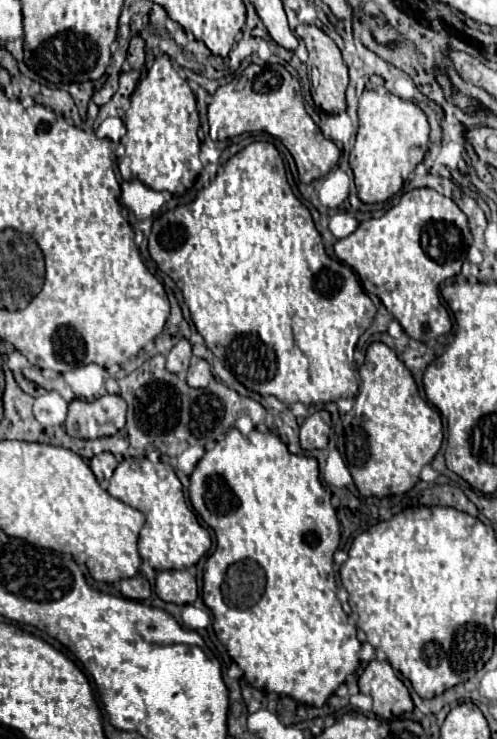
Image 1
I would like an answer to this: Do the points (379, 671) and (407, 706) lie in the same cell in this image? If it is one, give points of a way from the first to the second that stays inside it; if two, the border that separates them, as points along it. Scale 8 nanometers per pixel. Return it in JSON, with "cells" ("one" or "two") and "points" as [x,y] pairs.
{"cells":"one","points":[[402,690]]}

